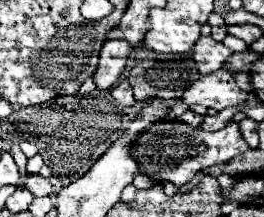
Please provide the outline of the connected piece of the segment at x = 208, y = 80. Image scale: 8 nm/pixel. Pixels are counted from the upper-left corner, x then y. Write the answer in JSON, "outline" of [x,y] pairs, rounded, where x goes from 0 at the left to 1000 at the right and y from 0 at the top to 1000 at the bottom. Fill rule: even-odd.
{"outline":[[[826,318],[795,346],[773,346],[750,373],[735,373],[735,392],[720,410],[705,410],[689,456],[712,484],[758,475],[773,493],[803,493],[818,512],[841,512],[848,493],[924,475],[939,456],[939,429],[917,419],[886,382],[879,346],[856,318]]]}

